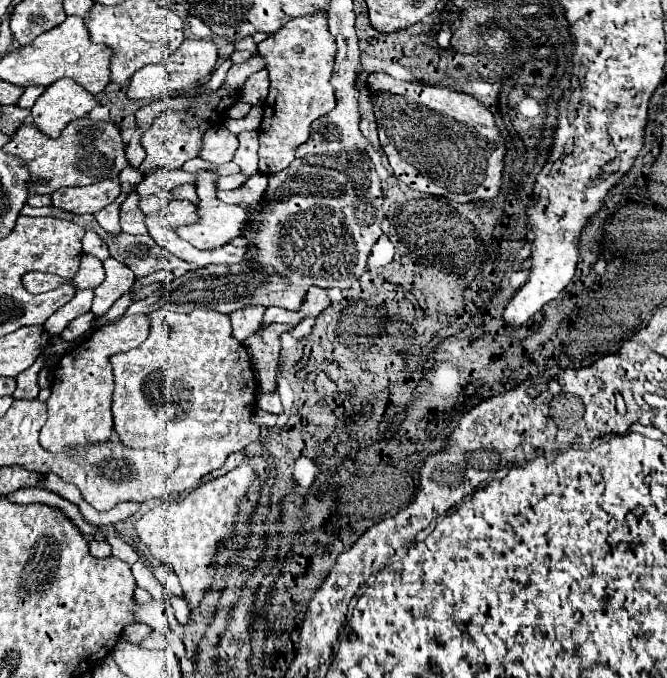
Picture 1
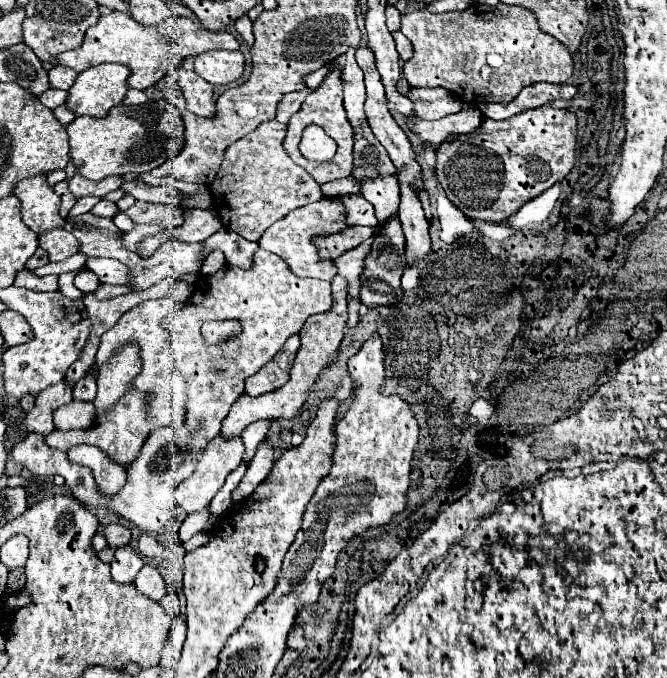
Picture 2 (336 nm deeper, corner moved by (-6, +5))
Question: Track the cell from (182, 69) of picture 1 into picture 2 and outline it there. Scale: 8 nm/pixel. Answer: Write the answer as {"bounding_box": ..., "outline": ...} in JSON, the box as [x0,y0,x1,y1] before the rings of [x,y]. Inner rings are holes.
{"bounding_box":[193,50,245,84],"outline":[[[211,50],[195,56],[193,70],[209,84],[229,84],[243,72],[245,58],[241,52]]]}

